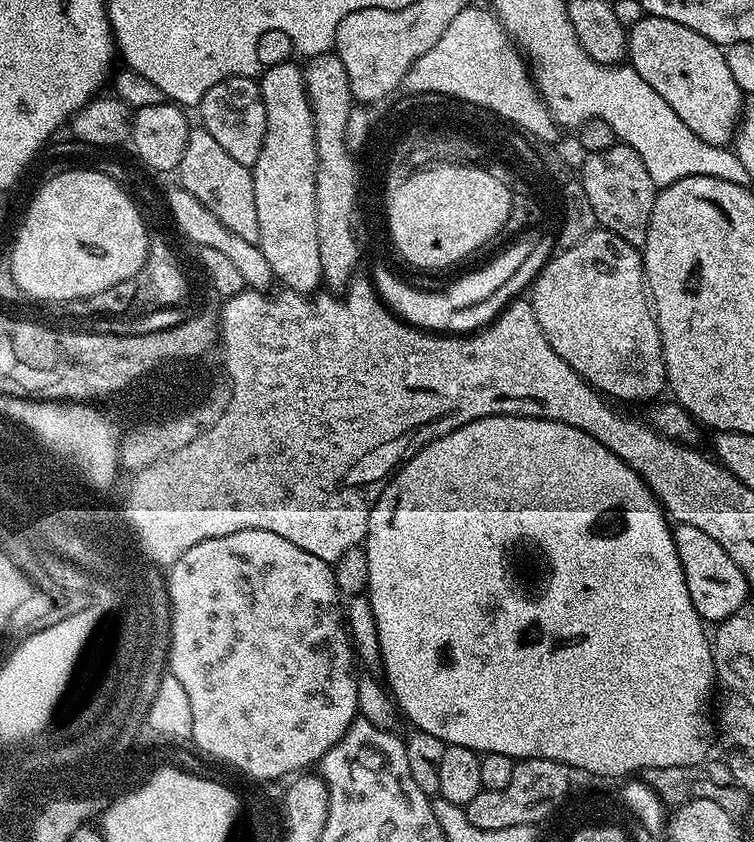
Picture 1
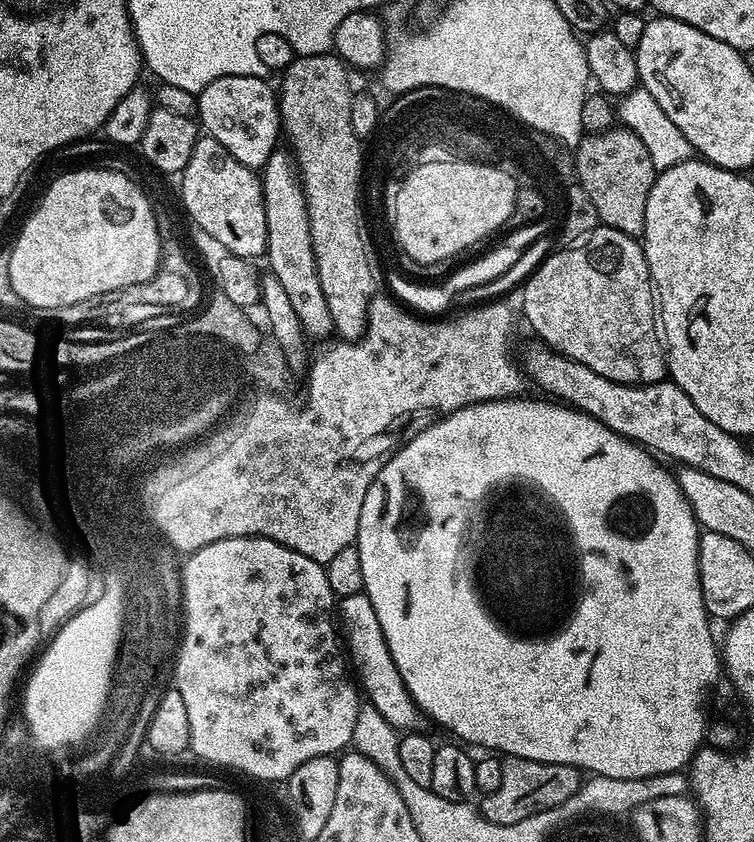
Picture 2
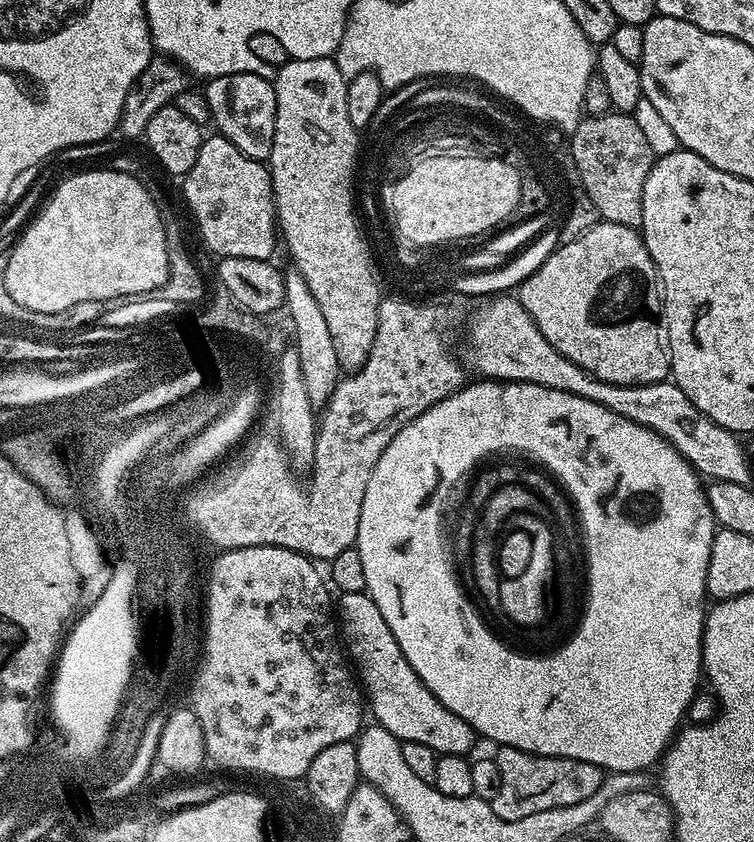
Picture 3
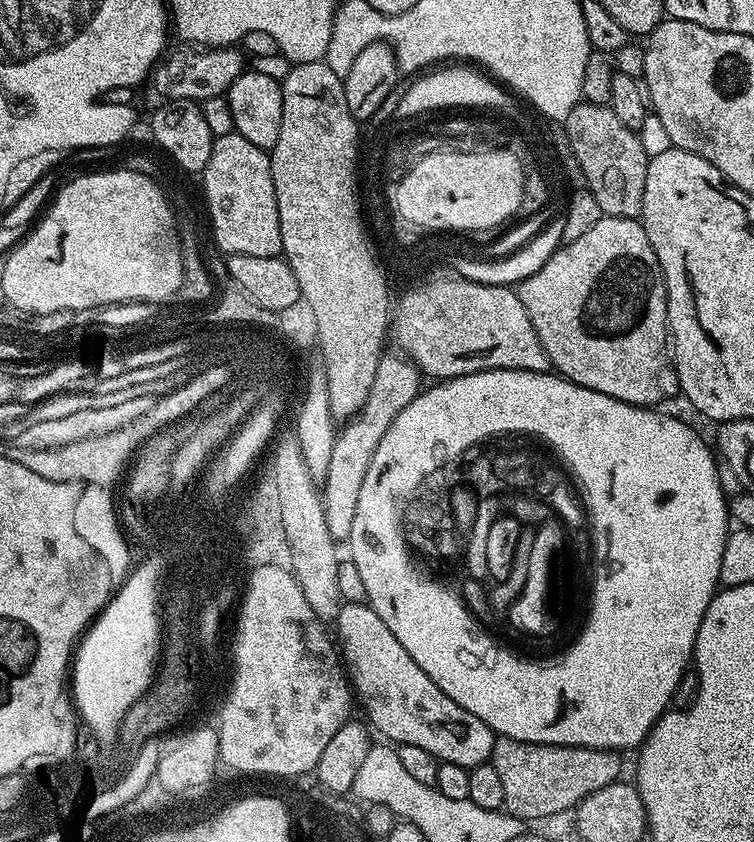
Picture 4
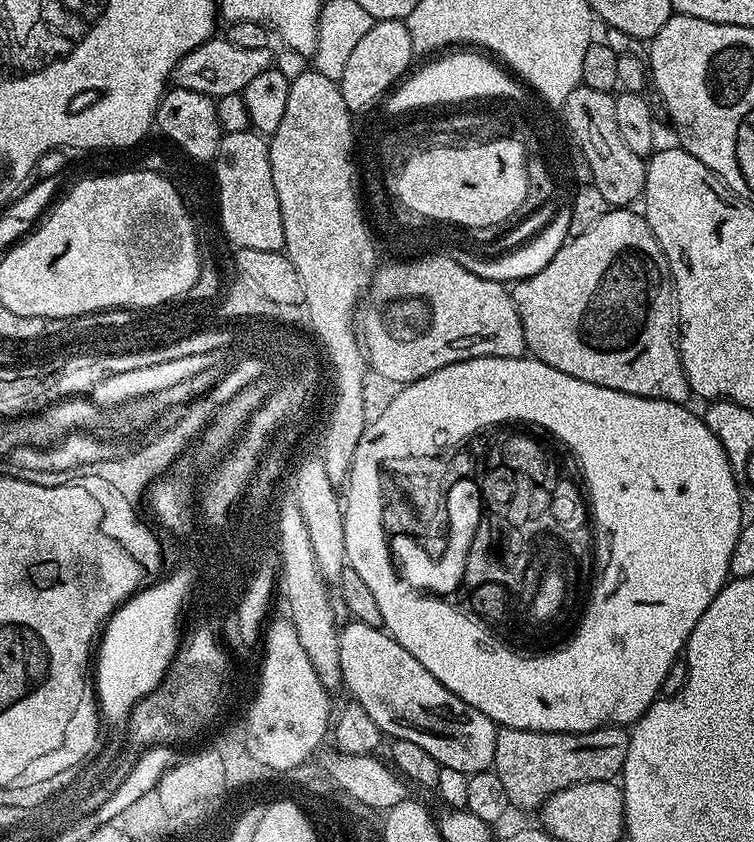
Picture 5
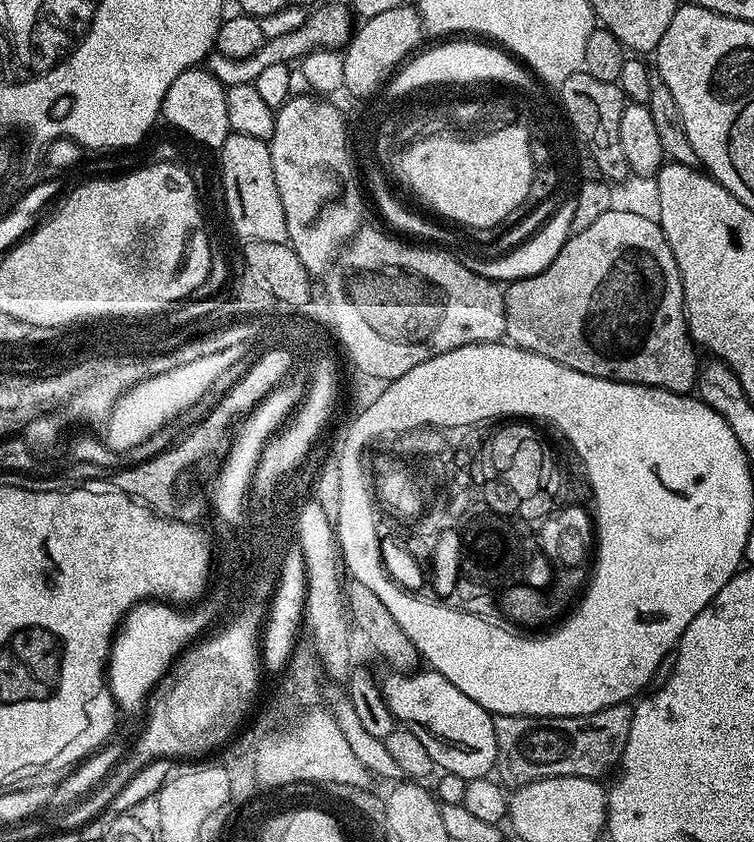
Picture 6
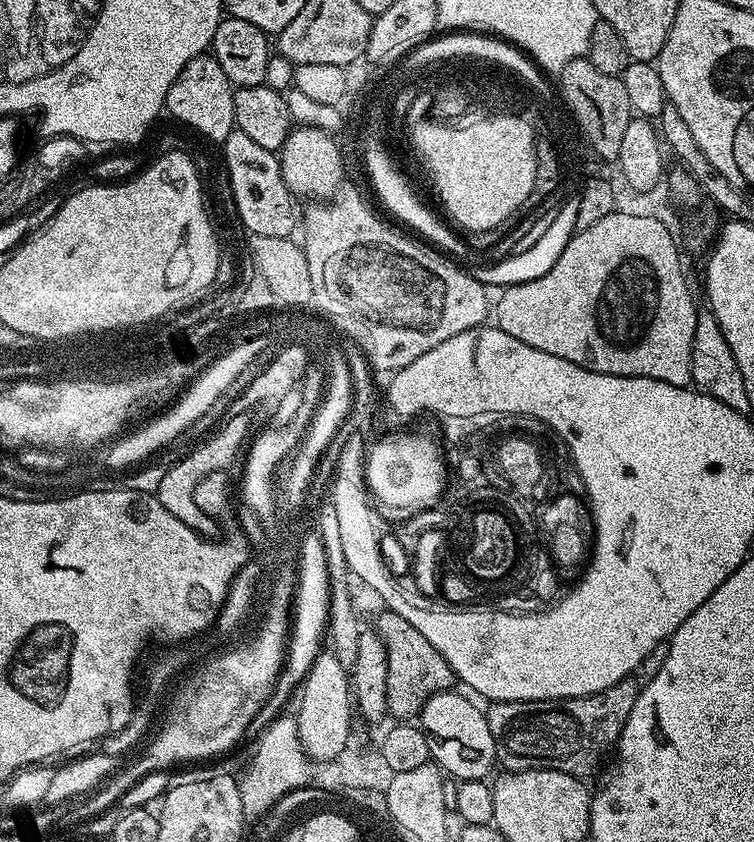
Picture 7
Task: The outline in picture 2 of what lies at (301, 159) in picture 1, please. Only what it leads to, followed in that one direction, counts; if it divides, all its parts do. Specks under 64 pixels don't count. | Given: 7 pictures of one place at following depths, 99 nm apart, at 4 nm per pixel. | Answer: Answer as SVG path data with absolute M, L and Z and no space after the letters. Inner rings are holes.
M275 150L270 154L262 169L260 185L266 206L267 271L282 282L305 337L328 335L331 337L334 329L330 318L330 306L326 306L326 294L322 294L322 282L318 282L304 191L300 188L296 162L287 151Z

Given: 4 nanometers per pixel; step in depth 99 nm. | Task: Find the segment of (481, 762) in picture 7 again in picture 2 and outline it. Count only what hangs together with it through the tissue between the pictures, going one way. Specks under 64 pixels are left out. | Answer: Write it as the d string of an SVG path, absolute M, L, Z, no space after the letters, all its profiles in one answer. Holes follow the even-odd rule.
M364 593L341 597L338 602L338 624L349 657L354 663L355 675L365 692L367 701L374 705L375 709L386 718L386 722L390 722L396 729L413 729L417 725L415 723L418 718L420 719L420 711L390 656L385 635L382 634L370 598Z

